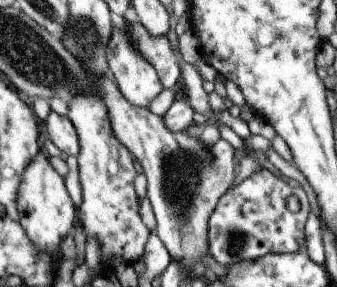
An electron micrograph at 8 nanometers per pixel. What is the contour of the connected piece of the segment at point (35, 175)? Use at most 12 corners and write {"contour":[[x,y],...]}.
{"contour":[[39,154],[17,188],[29,242],[58,258],[76,208]]}

